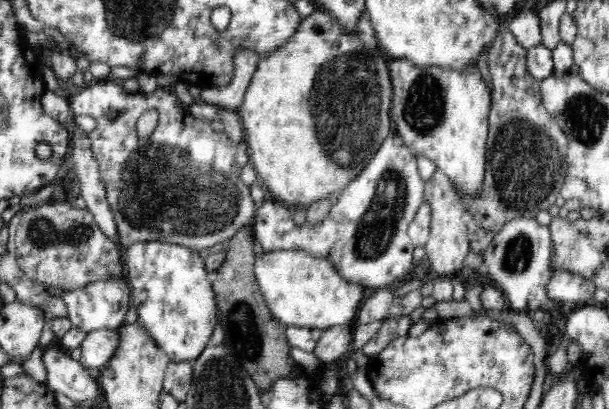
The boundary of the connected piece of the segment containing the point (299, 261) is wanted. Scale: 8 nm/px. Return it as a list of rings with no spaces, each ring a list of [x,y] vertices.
[[[276,250],[255,257],[253,275],[258,291],[273,318],[283,326],[324,331],[337,325],[353,325],[358,308],[369,291],[360,284],[345,283],[334,267],[302,251]]]

